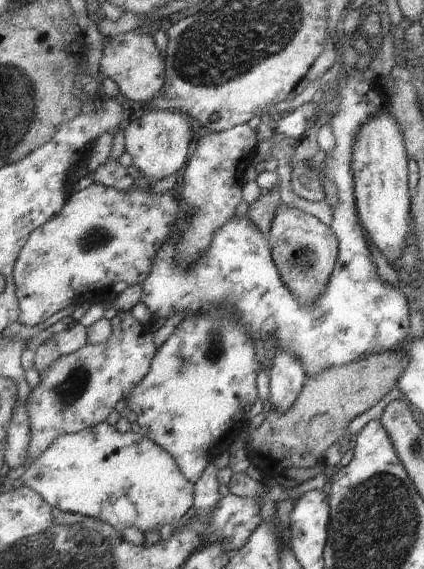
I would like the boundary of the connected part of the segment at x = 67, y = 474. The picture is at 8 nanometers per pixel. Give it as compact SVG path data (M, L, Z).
M105 422L57 438L22 478L24 485L38 491L53 507L103 520L121 533L125 528L137 528L143 532L173 525L192 509L196 497L196 484L187 479L177 460L165 448L140 431L119 433L113 425Z

